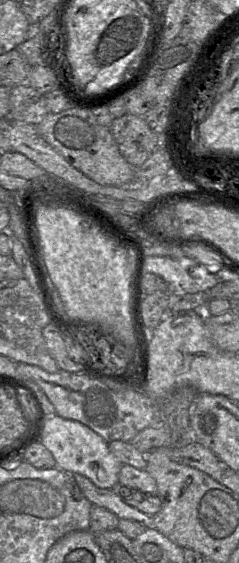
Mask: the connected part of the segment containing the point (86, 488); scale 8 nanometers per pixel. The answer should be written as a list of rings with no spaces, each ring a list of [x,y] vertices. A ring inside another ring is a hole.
[[[71,475],[75,478],[83,495],[92,503],[92,505],[108,509],[119,519],[135,520],[146,528],[154,528],[153,516],[149,516],[126,504],[113,489],[99,488],[83,475]]]

